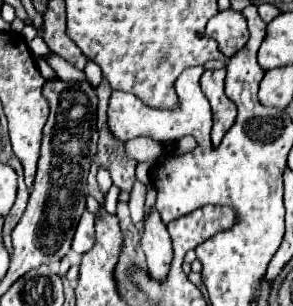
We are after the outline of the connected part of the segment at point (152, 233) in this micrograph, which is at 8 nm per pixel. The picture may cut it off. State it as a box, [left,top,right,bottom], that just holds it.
[139,208,173,278]

